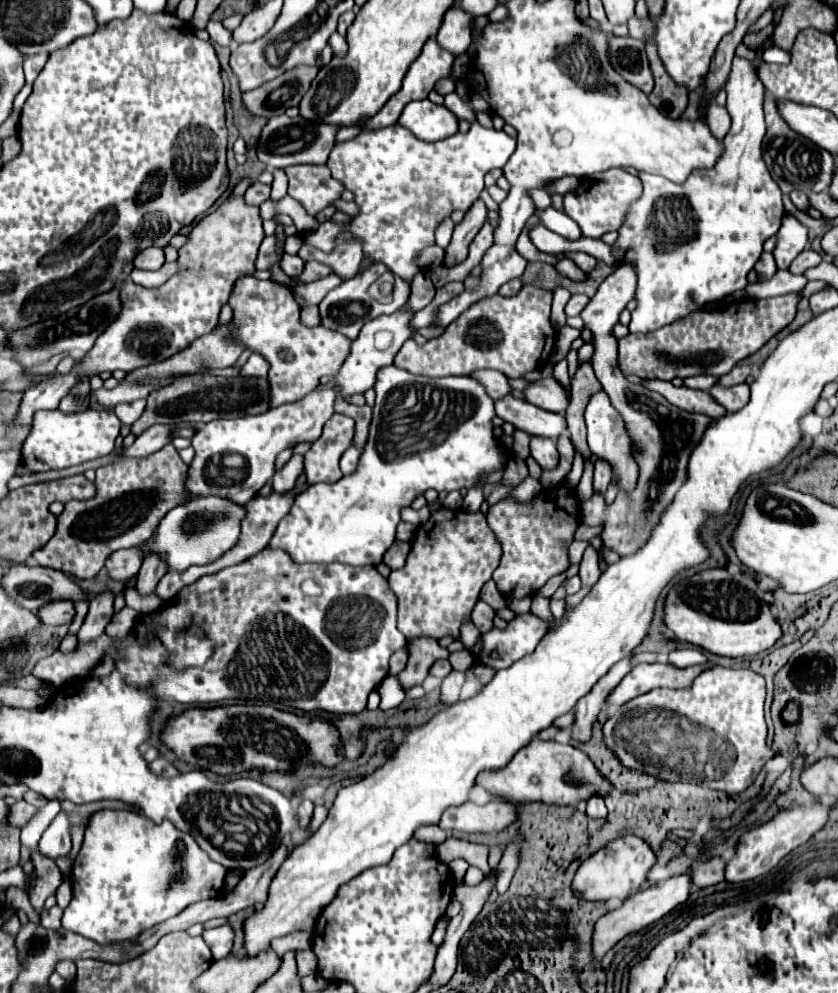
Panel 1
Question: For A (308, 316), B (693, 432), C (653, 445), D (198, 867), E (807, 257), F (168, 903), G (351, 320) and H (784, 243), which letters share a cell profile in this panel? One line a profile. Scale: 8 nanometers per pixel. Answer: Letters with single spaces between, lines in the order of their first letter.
A
B C
D F
E
G
H

